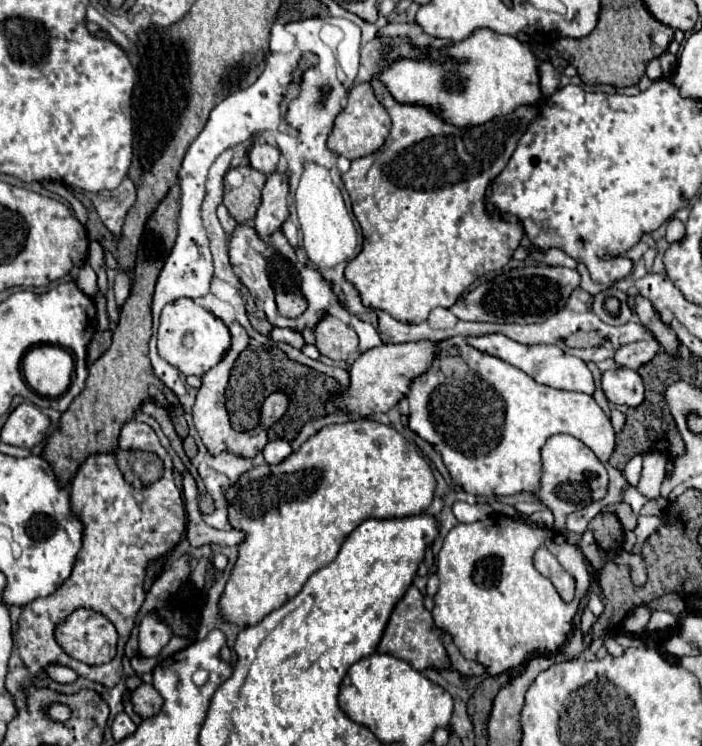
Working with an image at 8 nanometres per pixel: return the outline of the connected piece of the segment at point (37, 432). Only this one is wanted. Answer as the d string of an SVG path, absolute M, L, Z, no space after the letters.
M21 403L7 419L7 423L1 429L1 441L15 445L15 447L27 447L41 443L49 431L49 417L43 415L33 403Z

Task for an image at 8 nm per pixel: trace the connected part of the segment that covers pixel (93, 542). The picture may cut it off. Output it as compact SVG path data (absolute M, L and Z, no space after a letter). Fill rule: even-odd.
M129 421L123 425L121 435L119 435L119 445L125 449L143 449L143 451L153 451L163 459L165 471L163 477L159 481L155 481L153 485L145 487L143 491L135 491L133 487L129 487L129 483L123 479L123 473L119 471L115 457L113 455L91 455L77 471L75 479L71 481L71 511L77 515L77 519L81 519L83 523L83 547L77 555L75 567L71 577L51 595L35 599L33 603L29 603L27 607L23 607L23 613L19 617L19 631L17 631L17 649L19 655L25 663L25 667L29 669L29 673L33 677L37 677L39 671L45 671L49 665L57 663L57 665L65 665L71 667L73 671L77 671L77 675L83 675L89 681L101 683L103 687L111 689L121 681L123 675L123 647L131 635L131 629L135 625L135 615L139 611L139 607L145 601L145 591L143 588L143 579L145 579L145 569L151 561L163 557L165 553L169 553L177 541L181 539L183 531L185 531L185 503L181 497L181 491L177 489L175 481L173 481L173 461L167 455L167 451L161 447L155 431L139 421ZM75 609L93 609L97 613L101 613L103 617L107 617L119 633L119 647L117 647L117 655L113 657L113 661L105 663L105 665L81 665L81 661L65 661L65 651L57 645L55 641L55 627L61 623L61 619L67 619Z

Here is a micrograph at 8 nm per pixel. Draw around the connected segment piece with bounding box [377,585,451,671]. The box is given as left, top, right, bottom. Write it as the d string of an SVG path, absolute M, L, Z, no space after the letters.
M411 585L407 589L407 593L403 595L403 599L397 603L377 651L395 655L395 657L411 663L417 671L447 669L447 667L451 669L449 655L447 655L447 651L445 651L443 643L441 643L441 629L435 625L431 613L425 609L423 595L415 585Z

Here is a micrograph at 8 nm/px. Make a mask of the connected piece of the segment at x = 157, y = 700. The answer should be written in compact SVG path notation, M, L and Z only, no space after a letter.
M143 683L139 685L133 695L131 695L131 703L133 703L133 709L137 715L141 715L143 719L147 717L153 717L161 711L163 707L163 697L159 695L159 691L149 685L149 683Z

